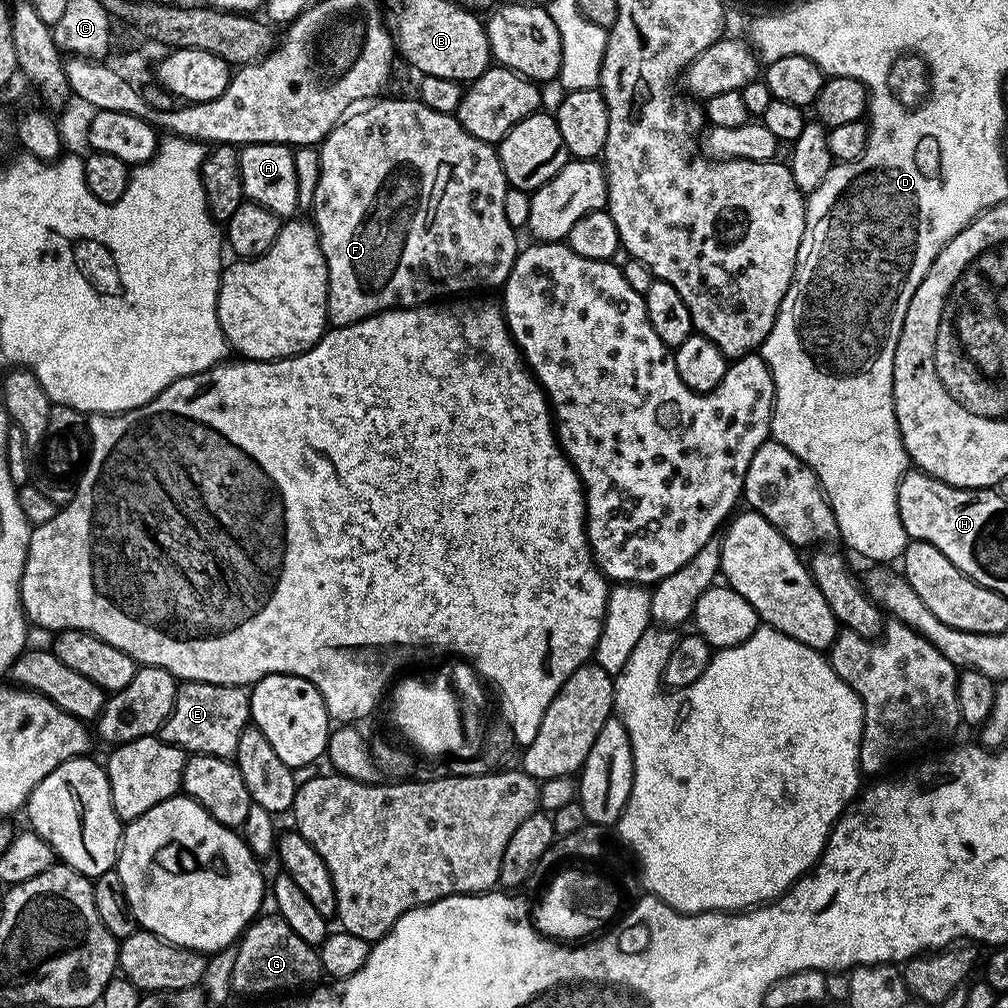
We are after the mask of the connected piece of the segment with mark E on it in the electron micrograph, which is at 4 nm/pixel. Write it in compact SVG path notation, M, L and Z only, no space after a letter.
M185 680L177 687L172 712L160 727L158 736L188 754L210 754L232 758L238 750L238 738L248 723L250 723L250 696L243 687Z

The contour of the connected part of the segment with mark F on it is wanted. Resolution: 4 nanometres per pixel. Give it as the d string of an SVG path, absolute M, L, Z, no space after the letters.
M413 98L413 100L384 99L377 99L356 110L361 110L361 112L353 111L345 115L339 124L332 127L328 137L320 141L318 145L320 173L316 176L316 189L312 192L310 220L316 225L316 233L320 235L320 249L326 258L328 323L332 328L345 328L354 322L365 320L368 316L376 316L379 312L389 312L391 308L414 308L439 301L441 298L456 298L461 294L472 294L468 292L474 291L475 288L499 289L506 282L516 261L518 232L510 226L510 222L506 222L506 213L502 207L502 201L506 198L506 190L510 185L500 165L497 149L491 144L474 138L474 134L470 134L456 121L453 113L431 109L419 98Z

